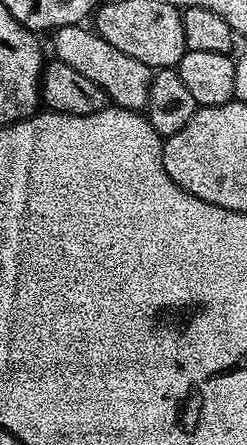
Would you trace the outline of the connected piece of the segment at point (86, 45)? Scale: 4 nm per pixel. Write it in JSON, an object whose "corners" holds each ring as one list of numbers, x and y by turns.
{"corners":[[84,23,63,26,52,33,51,40,52,55,71,66,71,70,79,70,79,74,84,74,90,82,95,82,95,86,102,88,116,107,125,108,129,112,141,112,148,105,154,69,123,54,123,50,115,50,111,42,103,42,101,35,92,27]]}

